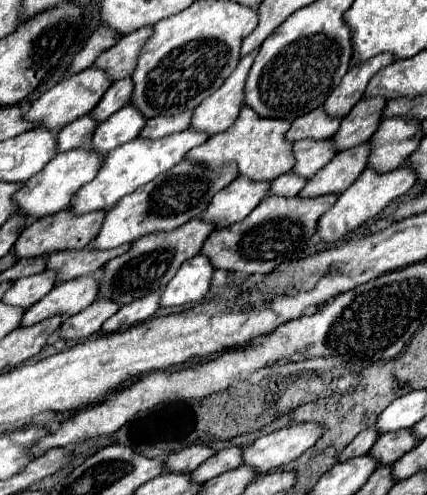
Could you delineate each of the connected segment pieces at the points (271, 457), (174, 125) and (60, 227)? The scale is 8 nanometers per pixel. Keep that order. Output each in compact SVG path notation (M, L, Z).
M297 423L277 429L251 443L245 453L245 465L255 467L259 473L269 473L305 453L323 435L317 423Z
M185 111L185 113L179 113L179 115L171 115L171 117L157 115L155 119L147 121L147 127L141 131L141 137L161 139L165 135L185 131L189 127L189 123L191 123L191 115L193 115L193 111Z
M69 207L57 211L55 215L47 215L45 219L37 219L33 223L29 223L23 233L19 235L13 251L19 259L25 257L39 257L39 255L49 255L55 251L63 251L63 249L83 249L91 243L91 239L97 237L97 233L101 231L103 219L105 219L107 211L91 211L87 215L75 215Z

